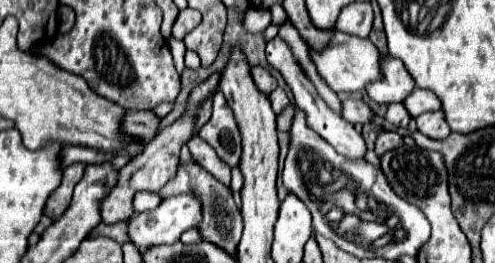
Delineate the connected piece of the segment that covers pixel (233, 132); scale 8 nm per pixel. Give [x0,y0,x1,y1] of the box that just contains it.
[198,90,244,192]

